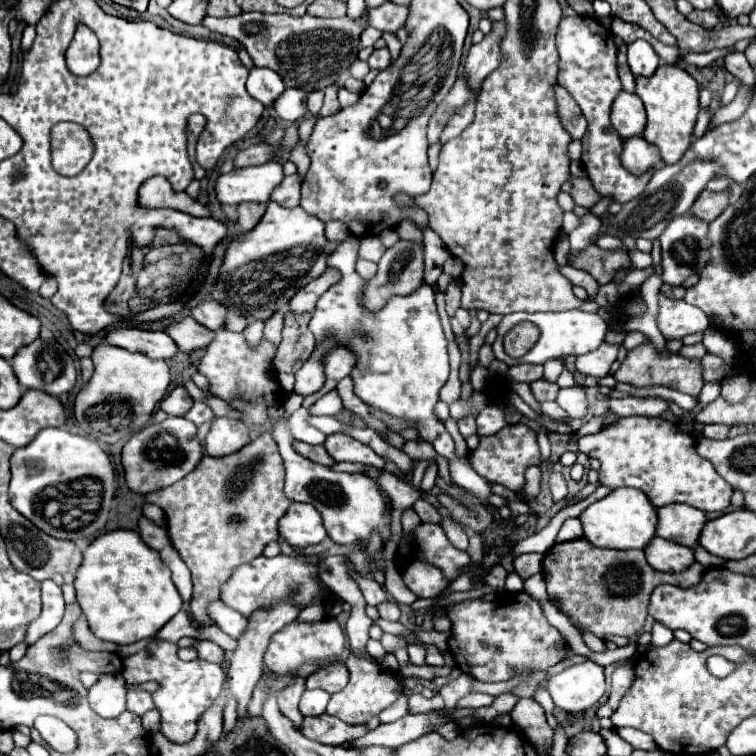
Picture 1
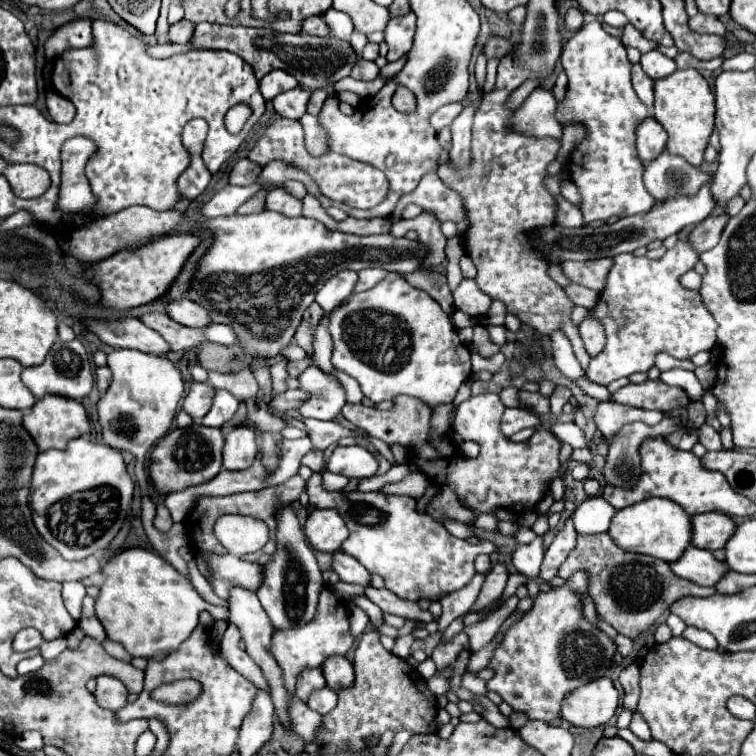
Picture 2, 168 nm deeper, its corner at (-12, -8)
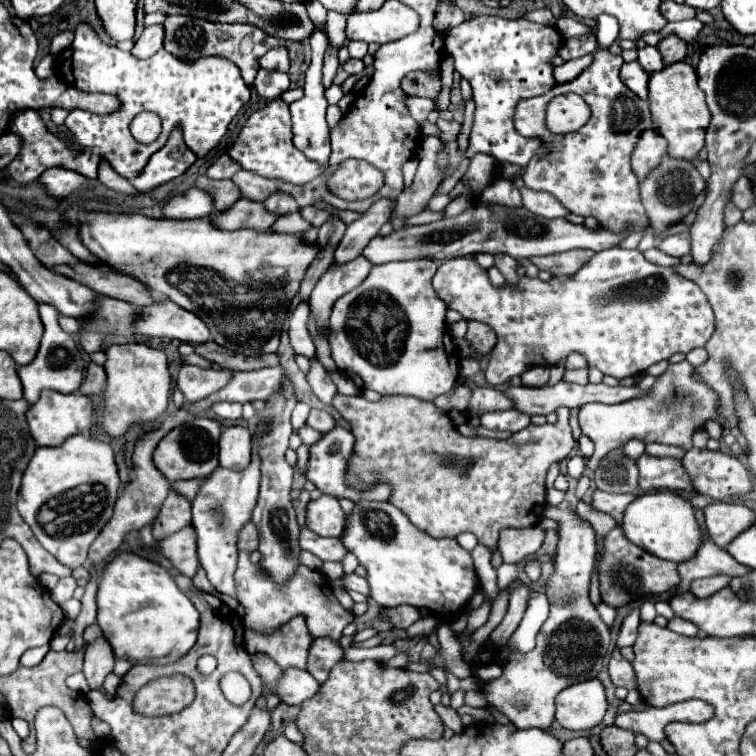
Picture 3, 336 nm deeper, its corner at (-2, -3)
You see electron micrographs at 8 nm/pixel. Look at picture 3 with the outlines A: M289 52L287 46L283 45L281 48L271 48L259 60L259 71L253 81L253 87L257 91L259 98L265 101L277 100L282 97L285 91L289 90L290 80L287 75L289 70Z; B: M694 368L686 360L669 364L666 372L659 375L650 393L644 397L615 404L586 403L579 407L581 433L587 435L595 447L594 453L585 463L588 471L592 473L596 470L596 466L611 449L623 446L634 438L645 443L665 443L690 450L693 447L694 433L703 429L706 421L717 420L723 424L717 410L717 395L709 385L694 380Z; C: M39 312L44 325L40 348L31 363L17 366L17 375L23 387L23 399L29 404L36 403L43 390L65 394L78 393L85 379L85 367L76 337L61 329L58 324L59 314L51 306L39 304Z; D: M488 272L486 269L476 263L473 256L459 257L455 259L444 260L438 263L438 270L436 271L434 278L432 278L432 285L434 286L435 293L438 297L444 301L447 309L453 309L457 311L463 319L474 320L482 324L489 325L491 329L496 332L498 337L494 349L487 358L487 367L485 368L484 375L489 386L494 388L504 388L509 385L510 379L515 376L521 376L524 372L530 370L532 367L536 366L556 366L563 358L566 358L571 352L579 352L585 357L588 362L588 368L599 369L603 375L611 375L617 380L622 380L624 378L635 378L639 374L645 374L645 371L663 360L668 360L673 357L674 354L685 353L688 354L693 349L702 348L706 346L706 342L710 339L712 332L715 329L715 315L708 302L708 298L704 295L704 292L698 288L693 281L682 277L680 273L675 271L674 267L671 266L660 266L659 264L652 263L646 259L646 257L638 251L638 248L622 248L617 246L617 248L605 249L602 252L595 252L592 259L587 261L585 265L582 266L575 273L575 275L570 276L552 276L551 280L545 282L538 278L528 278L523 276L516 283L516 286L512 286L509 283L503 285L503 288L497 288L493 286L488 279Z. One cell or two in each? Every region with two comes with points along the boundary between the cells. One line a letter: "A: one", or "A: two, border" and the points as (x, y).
A: two, border (259, 68), (273, 71), (286, 72)
B: one
C: one
D: one

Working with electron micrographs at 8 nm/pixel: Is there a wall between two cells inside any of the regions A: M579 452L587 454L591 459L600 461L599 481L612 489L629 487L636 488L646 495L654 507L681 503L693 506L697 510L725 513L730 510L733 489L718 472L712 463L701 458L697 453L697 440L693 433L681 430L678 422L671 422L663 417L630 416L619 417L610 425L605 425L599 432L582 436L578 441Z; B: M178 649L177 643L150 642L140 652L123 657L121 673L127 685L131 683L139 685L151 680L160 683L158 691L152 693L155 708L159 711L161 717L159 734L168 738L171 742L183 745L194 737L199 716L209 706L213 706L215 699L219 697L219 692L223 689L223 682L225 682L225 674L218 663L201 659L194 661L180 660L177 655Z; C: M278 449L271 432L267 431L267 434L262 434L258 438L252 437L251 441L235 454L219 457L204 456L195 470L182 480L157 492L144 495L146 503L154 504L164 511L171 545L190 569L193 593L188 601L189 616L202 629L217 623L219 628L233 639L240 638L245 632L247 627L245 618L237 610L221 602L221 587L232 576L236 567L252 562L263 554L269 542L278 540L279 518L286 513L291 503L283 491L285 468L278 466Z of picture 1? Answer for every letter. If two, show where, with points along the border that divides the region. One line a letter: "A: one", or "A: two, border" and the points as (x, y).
A: one
B: one
C: two, border (220, 601), (214, 600), (208, 607), (208, 613), (215, 622)

